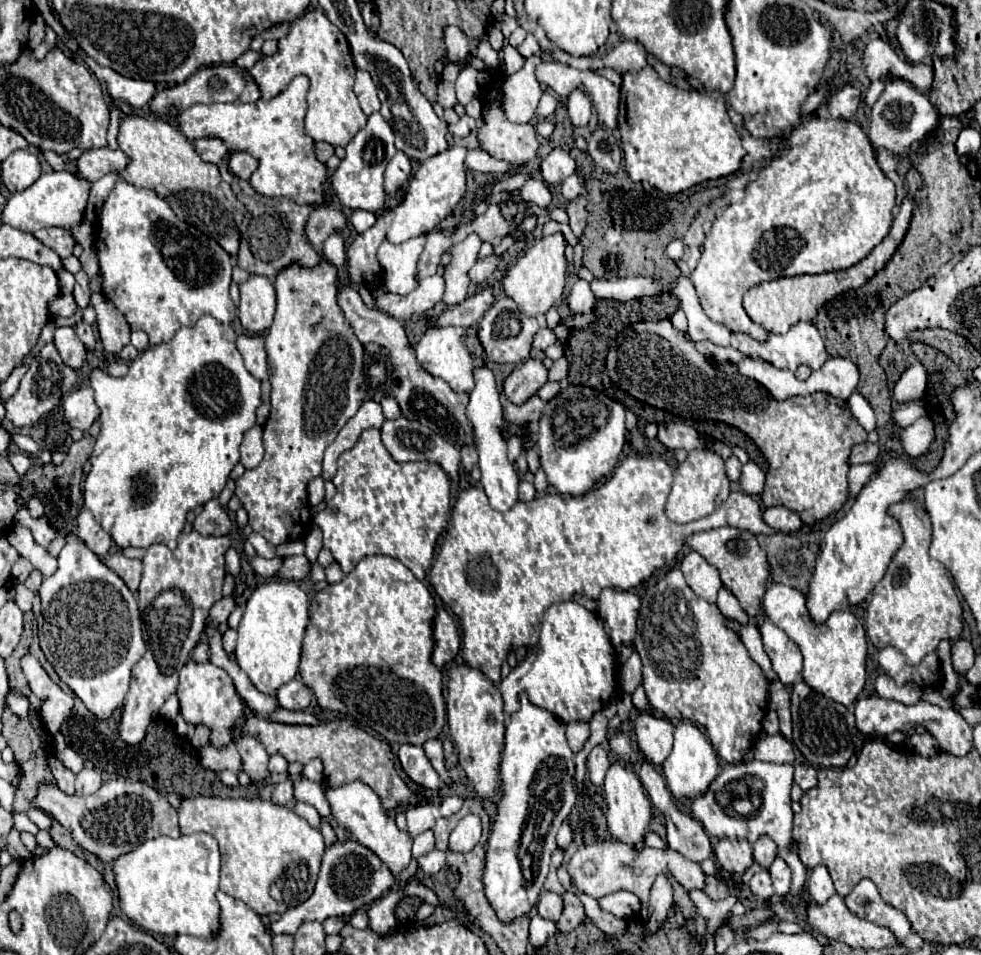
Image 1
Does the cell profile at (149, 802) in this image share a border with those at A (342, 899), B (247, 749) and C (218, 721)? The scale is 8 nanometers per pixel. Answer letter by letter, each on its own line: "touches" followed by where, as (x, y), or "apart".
A: apart
B: apart
C: apart

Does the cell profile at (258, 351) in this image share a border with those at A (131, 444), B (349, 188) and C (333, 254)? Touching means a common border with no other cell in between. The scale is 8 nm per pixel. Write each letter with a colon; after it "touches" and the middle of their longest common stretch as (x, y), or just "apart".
A: touches (244, 362)
B: apart
C: apart

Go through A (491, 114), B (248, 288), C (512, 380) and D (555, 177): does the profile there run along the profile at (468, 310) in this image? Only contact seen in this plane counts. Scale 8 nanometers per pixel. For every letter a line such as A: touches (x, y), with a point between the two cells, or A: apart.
A: apart
B: apart
C: apart
D: apart

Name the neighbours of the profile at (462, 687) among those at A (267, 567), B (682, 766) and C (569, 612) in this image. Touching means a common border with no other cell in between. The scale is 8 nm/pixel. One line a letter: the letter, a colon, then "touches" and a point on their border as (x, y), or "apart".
A: apart
B: apart
C: touches (502, 700)

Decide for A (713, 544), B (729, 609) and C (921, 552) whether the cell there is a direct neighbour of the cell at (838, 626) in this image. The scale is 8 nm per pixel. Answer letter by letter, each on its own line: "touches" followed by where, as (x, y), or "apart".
A: touches (762, 600)
B: apart
C: touches (865, 634)

